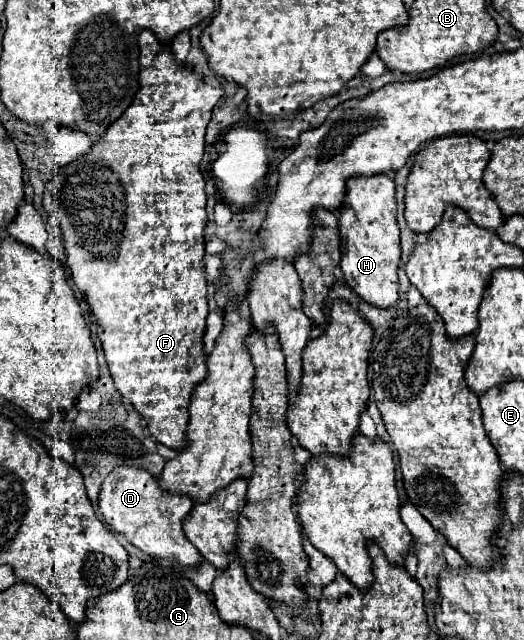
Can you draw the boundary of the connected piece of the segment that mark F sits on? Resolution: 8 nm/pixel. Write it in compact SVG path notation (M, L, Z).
M144 30L138 35L140 47L140 94L136 94L136 102L108 128L104 138L98 138L92 150L80 158L80 162L72 162L72 166L64 166L64 170L56 170L52 180L46 184L44 190L44 204L56 204L58 210L58 226L66 246L66 266L72 272L74 284L84 292L84 300L88 302L92 316L98 324L98 338L102 340L102 348L106 352L106 362L112 374L112 380L136 412L146 420L150 434L164 446L174 450L186 448L186 428L188 428L188 404L190 394L198 382L206 376L206 356L204 356L204 332L206 332L206 316L208 316L208 300L206 300L206 272L204 272L204 226L208 224L206 218L206 194L204 194L204 178L200 172L200 160L204 154L204 134L210 122L210 114L214 104L222 96L220 86L212 86L200 80L194 72L186 70L184 64L178 64L172 58L170 46L160 46L160 40L150 32Z

